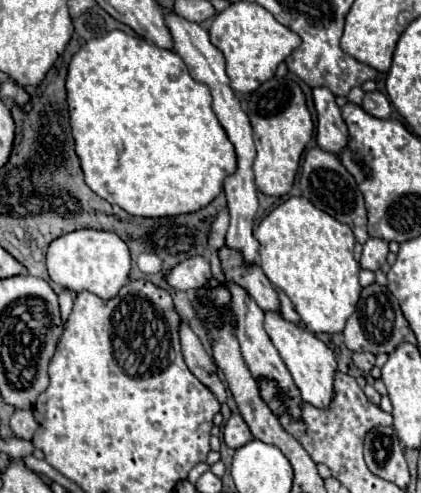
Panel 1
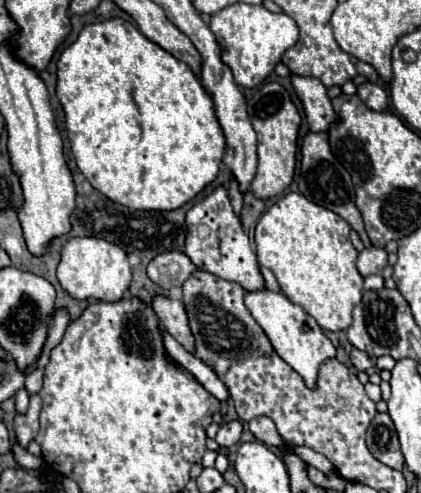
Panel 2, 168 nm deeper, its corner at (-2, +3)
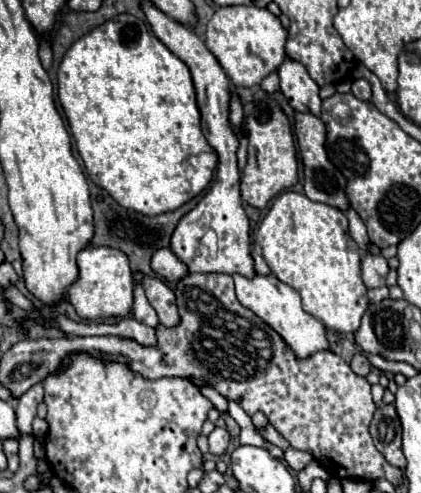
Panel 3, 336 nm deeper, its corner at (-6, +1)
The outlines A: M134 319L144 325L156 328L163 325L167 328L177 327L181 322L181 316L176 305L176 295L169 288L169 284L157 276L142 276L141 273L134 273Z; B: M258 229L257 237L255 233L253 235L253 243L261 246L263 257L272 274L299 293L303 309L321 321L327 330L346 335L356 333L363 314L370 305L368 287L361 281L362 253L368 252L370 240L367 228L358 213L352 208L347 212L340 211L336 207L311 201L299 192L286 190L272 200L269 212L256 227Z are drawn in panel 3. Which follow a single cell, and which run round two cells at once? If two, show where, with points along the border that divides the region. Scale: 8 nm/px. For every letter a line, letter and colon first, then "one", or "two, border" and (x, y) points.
A: two, border (142, 276), (141, 287), (148, 303), (156, 312), (156, 317), (160, 324)
B: two, border (345, 212), (348, 232), (361, 253)

